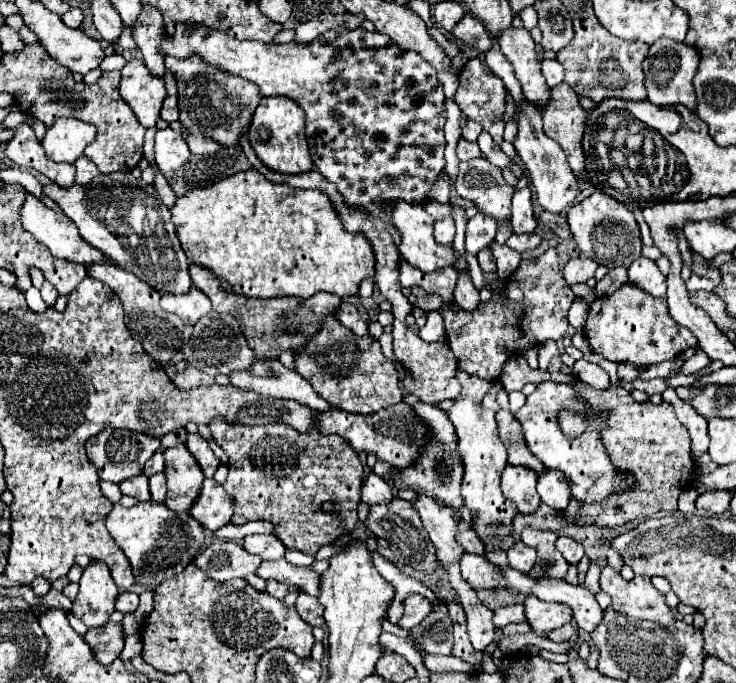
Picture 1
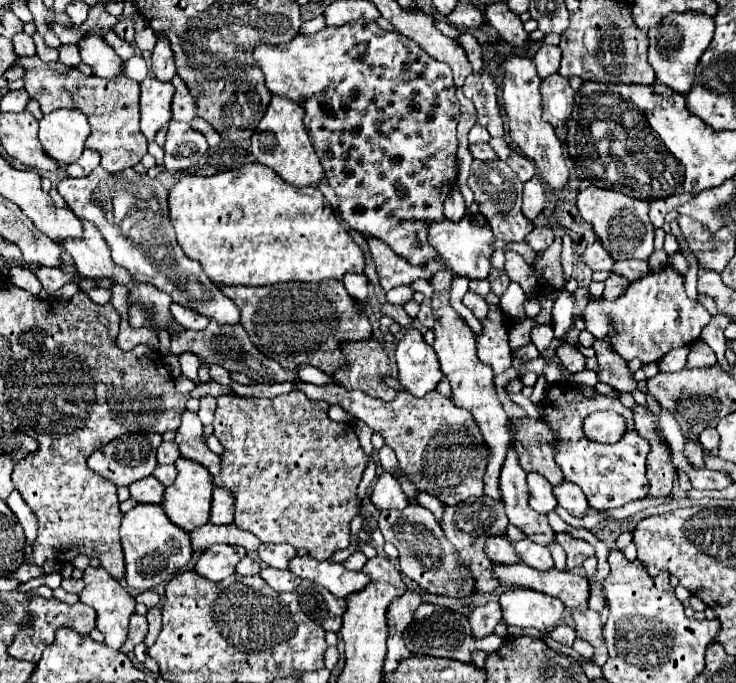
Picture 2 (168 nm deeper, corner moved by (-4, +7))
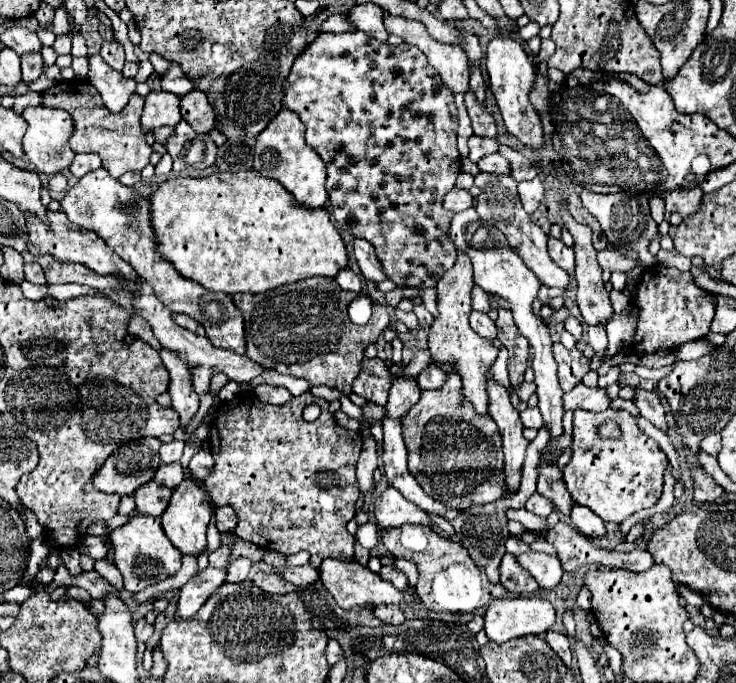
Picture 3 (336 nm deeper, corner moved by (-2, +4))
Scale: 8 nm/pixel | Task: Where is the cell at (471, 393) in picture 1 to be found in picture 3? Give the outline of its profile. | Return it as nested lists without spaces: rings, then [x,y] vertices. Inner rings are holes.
[[[465,254],[457,256],[457,262],[451,270],[447,270],[437,282],[437,318],[431,328],[445,328],[443,332],[429,332],[428,348],[431,357],[439,364],[448,364],[461,376],[462,391],[465,398],[475,406],[479,414],[489,414],[489,394],[487,394],[487,370],[495,362],[499,350],[485,338],[477,336],[477,332],[469,326],[471,312],[471,288],[473,288],[473,270],[469,258]]]

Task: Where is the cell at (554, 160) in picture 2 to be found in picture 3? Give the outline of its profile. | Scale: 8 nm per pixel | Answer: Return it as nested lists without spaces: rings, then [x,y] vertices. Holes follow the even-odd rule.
[[[505,36],[493,38],[487,46],[487,72],[489,72],[491,90],[493,90],[493,96],[497,100],[499,110],[501,110],[507,132],[531,150],[545,148],[541,118],[535,112],[535,108],[529,104],[529,92],[535,86],[537,74],[535,74],[535,68],[531,64],[527,52],[521,48],[521,44],[513,38],[505,38]]]

